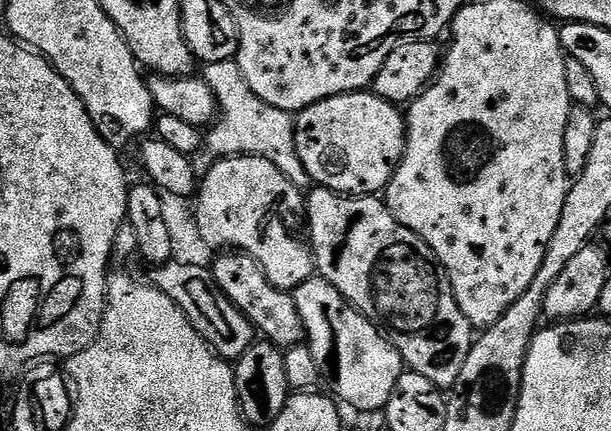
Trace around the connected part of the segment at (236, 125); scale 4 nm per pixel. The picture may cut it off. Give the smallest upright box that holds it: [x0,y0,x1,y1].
[204,60,311,187]

